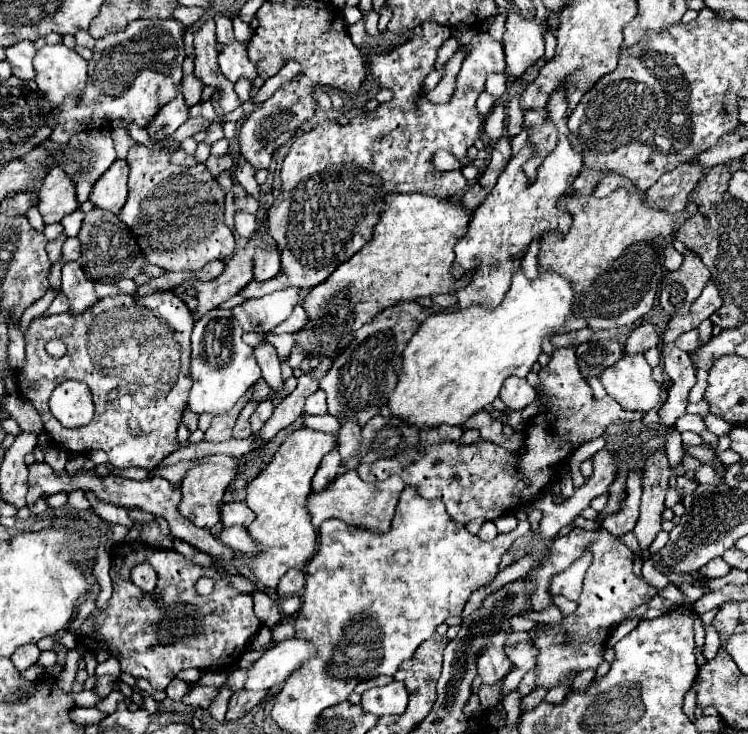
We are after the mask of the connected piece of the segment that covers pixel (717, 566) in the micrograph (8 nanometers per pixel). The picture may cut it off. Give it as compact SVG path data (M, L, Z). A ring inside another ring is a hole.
M714 557L714 561L710 561L708 565L704 565L704 567L700 569L700 573L702 573L704 577L708 577L708 579L714 579L714 577L726 575L730 569L732 569L732 567L730 567L722 557Z

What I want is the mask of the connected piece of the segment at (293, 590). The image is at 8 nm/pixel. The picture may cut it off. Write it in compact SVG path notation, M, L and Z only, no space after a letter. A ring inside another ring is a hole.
M290 569L278 583L276 587L276 593L280 597L288 597L288 595L296 595L300 593L304 587L304 573L302 571L296 571L296 569Z

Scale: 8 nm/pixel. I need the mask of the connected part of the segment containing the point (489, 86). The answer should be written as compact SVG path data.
M500 73L500 75L492 75L488 81L486 81L486 91L494 97L502 97L506 93L506 77Z

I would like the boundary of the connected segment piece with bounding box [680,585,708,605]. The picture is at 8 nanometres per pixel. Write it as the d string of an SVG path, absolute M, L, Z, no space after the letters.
M680 585L680 591L690 599L690 605L692 605L694 601L698 601L704 593L708 593L706 587L698 587L698 585Z

